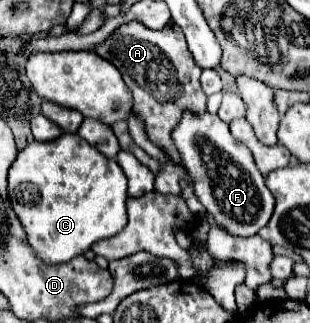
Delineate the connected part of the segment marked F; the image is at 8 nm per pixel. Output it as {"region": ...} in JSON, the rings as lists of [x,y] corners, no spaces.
{"region":[[[185,109],[171,139],[181,155],[181,165],[191,177],[197,199],[217,225],[233,237],[257,235],[273,215],[275,197],[267,189],[265,177],[255,167],[249,147],[241,145],[241,141],[229,133],[229,125],[209,111],[195,113]]]}

